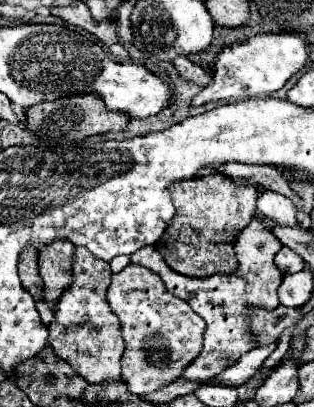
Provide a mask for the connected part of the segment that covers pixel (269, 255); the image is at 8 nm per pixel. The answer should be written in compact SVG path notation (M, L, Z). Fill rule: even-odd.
M254 218L234 242L234 252L238 258L238 268L234 274L214 274L212 278L184 278L182 274L176 274L174 270L168 268L168 264L162 260L154 246L144 246L136 254L132 254L134 264L140 264L156 272L174 296L186 300L192 306L192 310L206 320L204 348L200 356L184 370L184 378L188 380L214 378L220 374L220 370L226 370L228 366L236 364L236 360L240 360L242 354L256 348L256 338L252 334L248 310L250 308L272 310L280 304L276 290L284 274L274 264L274 256L280 248L282 248L280 240L272 232L268 232L260 220Z

